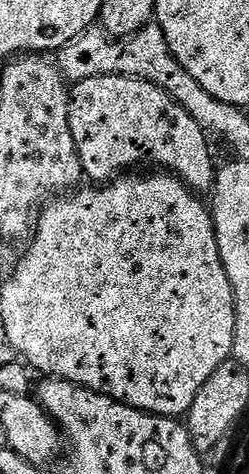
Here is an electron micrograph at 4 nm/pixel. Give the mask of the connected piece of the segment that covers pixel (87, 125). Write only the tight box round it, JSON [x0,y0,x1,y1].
[68,76,217,193]

